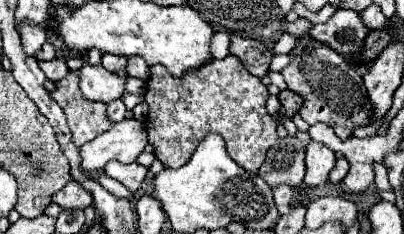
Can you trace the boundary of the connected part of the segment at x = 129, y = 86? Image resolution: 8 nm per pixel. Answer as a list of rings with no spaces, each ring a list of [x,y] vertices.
[[[126,76],[124,92],[126,92],[126,94],[144,94],[144,92],[146,92],[146,84],[144,84],[142,80],[138,80],[138,78]]]

